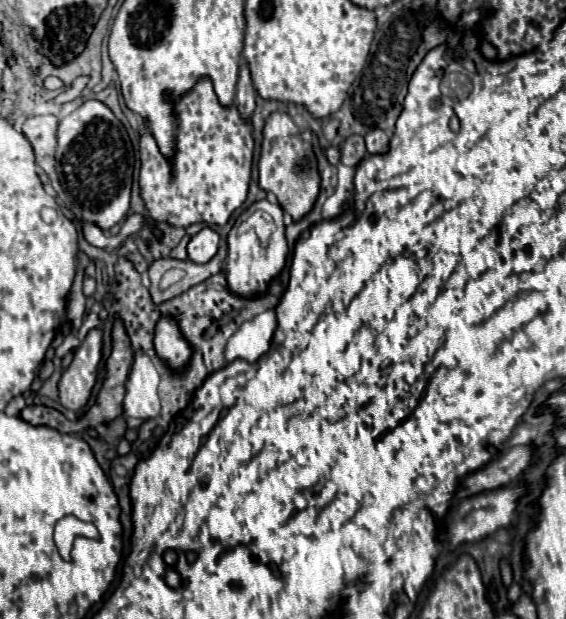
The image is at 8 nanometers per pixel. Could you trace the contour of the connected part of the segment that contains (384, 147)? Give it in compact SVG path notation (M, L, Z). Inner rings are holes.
M380 128L366 134L366 148L368 148L370 154L386 154L388 152L388 142L390 142L390 138Z

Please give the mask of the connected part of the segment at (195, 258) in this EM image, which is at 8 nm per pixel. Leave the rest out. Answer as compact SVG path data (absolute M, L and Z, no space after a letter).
M202 228L198 234L194 234L186 246L188 250L188 258L196 264L204 264L208 260L214 258L214 254L218 252L218 240L220 236L212 230L212 228Z

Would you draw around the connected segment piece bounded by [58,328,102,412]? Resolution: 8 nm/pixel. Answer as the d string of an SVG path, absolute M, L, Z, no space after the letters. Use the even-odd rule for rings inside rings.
M98 328L90 330L82 346L76 350L72 364L64 370L58 382L60 404L72 412L86 406L92 386L96 382L98 362L102 358L102 332Z

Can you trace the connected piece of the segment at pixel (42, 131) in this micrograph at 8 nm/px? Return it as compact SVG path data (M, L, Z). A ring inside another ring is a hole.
M42 114L42 116L32 116L22 124L24 136L30 140L36 162L38 166L44 168L44 172L50 176L52 186L60 190L58 184L58 174L54 168L54 150L56 150L56 128L58 128L58 118L52 114Z

